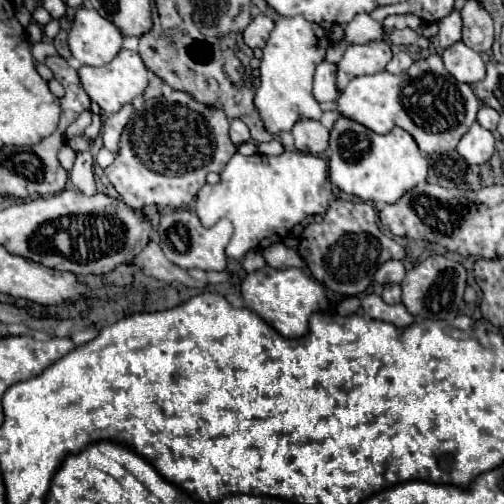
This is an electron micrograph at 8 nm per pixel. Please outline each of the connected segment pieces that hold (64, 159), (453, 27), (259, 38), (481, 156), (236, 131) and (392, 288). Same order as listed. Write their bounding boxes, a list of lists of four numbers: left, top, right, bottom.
[[58,143,76,171],[437,10,461,50],[243,14,273,48],[457,122,495,164],[229,120,251,146],[381,284,401,304]]

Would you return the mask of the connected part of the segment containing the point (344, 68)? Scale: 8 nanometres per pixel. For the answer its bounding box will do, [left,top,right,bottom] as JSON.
[337,40,391,92]

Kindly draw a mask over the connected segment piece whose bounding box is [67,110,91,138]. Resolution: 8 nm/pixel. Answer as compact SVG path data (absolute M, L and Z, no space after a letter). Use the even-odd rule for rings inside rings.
M91 110L83 112L83 114L67 128L67 138L73 138L73 136L83 134L83 130L85 130L89 124L91 124Z

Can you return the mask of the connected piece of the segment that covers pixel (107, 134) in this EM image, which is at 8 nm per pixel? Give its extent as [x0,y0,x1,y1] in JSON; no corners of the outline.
[101,104,131,154]

